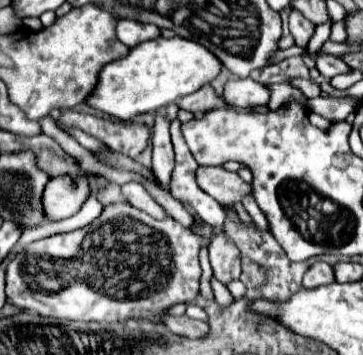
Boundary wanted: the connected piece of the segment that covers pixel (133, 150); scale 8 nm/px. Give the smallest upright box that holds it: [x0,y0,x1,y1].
[58,111,150,159]

